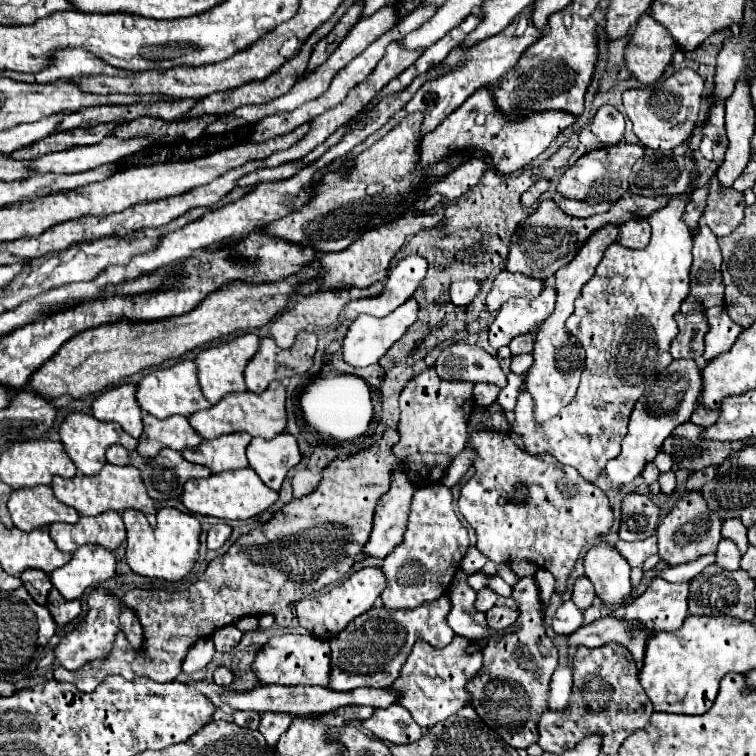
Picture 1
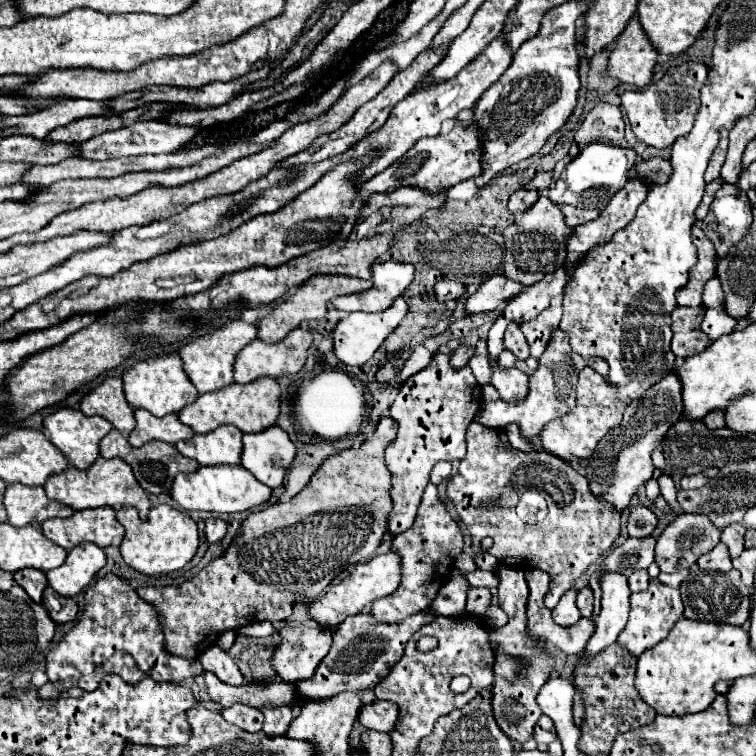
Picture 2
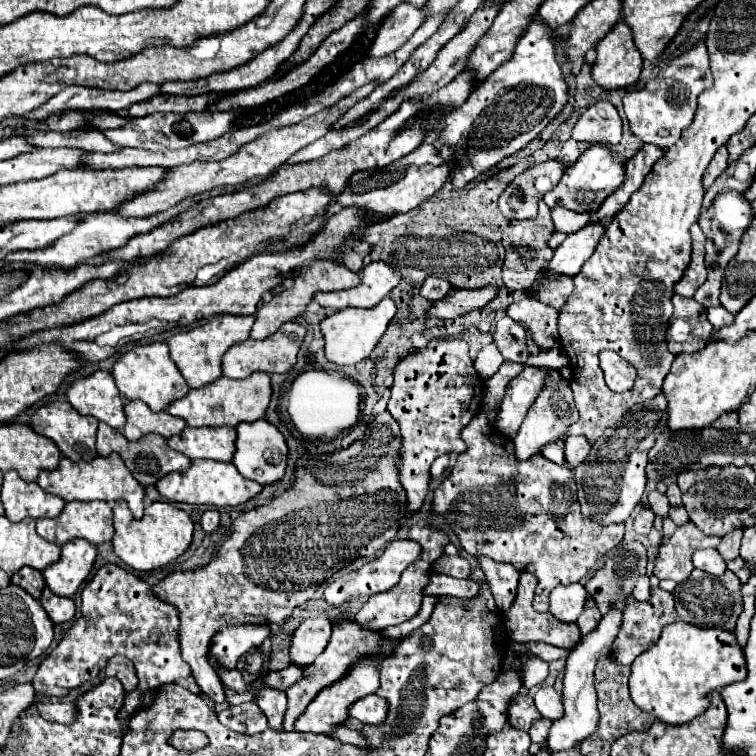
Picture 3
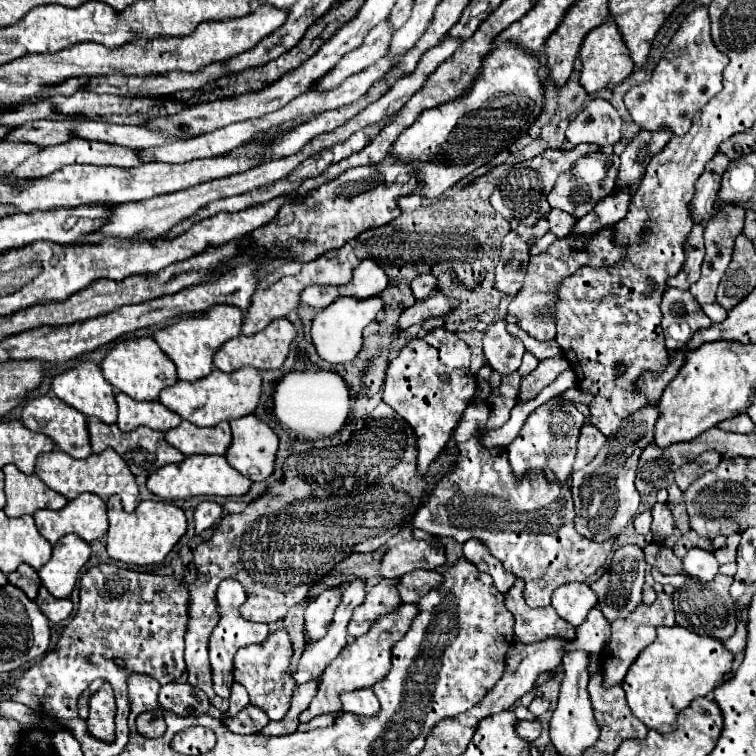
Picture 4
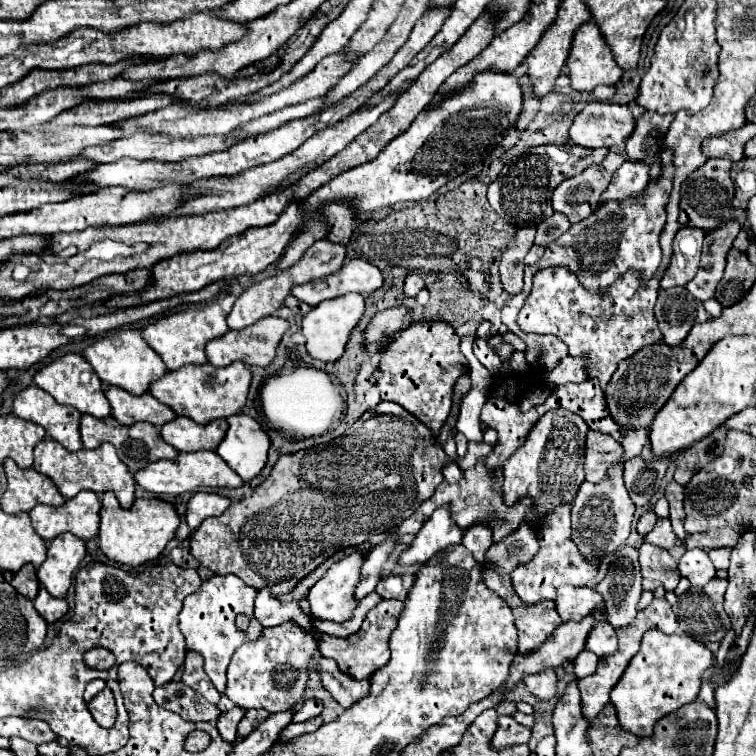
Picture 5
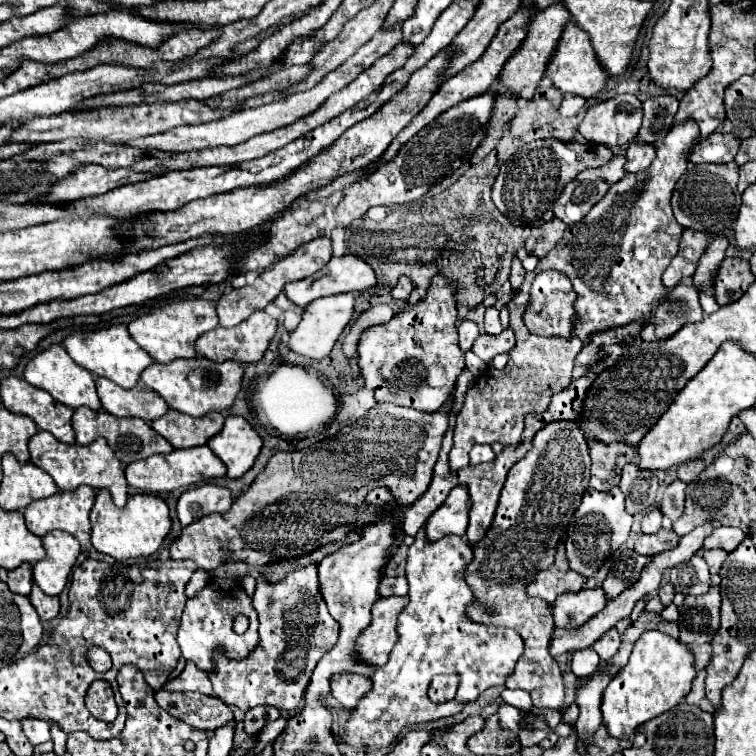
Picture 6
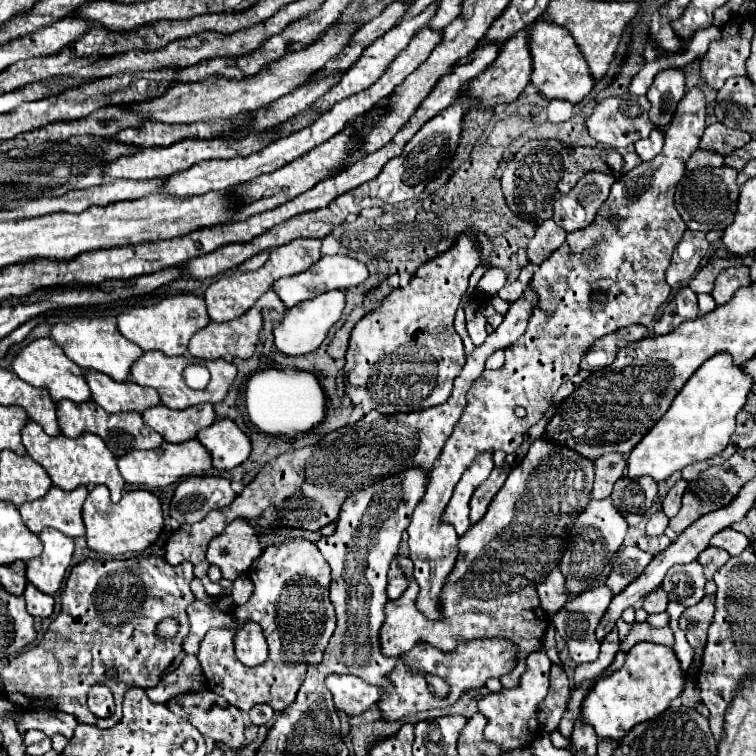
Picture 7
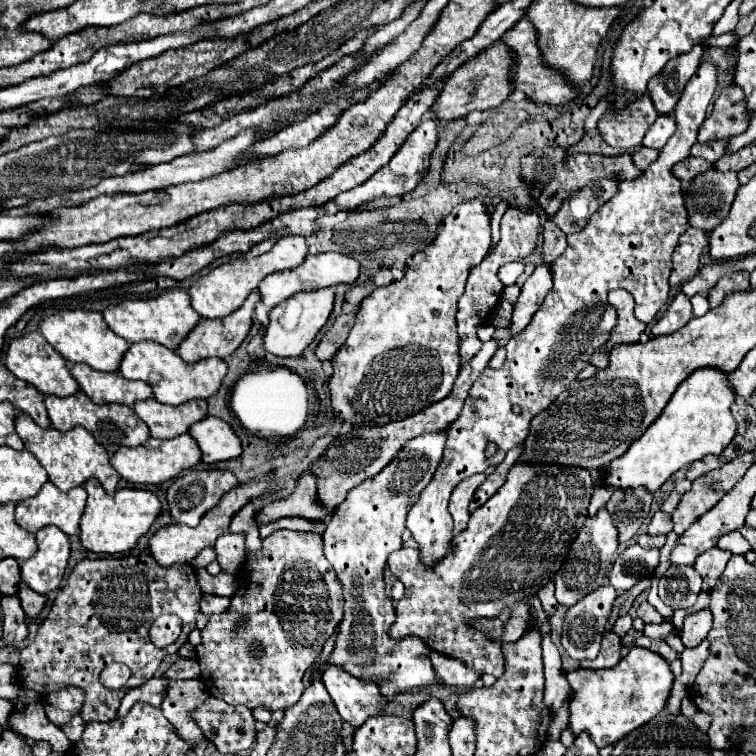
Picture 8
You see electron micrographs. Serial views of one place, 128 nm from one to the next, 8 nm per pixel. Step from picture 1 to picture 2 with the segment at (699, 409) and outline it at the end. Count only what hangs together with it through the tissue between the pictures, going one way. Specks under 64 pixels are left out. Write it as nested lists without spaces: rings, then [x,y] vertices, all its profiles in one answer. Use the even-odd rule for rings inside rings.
[[[714,410],[714,412],[710,412],[708,416],[704,416],[702,422],[704,422],[708,428],[724,428],[724,412],[722,412],[722,410]]]

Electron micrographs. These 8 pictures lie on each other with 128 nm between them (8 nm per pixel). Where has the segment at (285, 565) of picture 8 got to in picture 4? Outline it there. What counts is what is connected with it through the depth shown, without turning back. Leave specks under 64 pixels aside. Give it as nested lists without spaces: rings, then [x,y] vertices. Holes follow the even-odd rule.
[[[400,578],[396,580],[382,580],[370,588],[364,602],[355,608],[348,624],[348,634],[358,638],[370,630],[370,626],[384,614],[398,610],[404,602],[398,592]],[[284,630],[272,632],[268,640],[264,640],[264,644],[252,644],[248,648],[240,648],[240,652],[236,654],[234,680],[248,690],[250,702],[262,708],[270,720],[282,720],[290,708],[292,692],[296,686],[288,668],[290,658],[292,658],[292,644]]]

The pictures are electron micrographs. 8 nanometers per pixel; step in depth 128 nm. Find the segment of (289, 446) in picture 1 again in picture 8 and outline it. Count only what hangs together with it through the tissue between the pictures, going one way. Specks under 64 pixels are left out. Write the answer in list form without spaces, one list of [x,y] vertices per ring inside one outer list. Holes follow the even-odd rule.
[[[204,418],[190,428],[190,436],[198,442],[202,450],[204,464],[216,464],[224,460],[238,458],[242,454],[240,438],[234,434],[230,424],[220,418]]]

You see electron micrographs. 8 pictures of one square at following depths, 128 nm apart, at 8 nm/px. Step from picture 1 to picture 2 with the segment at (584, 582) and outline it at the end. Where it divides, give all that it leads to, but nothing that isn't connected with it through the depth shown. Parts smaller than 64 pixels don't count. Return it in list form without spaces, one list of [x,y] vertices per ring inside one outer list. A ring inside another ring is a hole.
[[[584,586],[582,590],[578,590],[578,610],[584,618],[592,616],[592,590],[590,590],[590,586]]]

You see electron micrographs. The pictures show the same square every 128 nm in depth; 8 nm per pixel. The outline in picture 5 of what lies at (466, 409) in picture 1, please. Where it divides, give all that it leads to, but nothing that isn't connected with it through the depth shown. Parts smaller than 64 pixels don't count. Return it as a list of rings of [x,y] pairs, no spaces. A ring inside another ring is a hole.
[[[416,322],[392,340],[380,362],[384,376],[378,380],[382,400],[390,400],[406,408],[422,420],[432,432],[440,432],[452,410],[452,394],[456,380],[468,372],[468,362],[460,352],[460,338],[446,322]]]

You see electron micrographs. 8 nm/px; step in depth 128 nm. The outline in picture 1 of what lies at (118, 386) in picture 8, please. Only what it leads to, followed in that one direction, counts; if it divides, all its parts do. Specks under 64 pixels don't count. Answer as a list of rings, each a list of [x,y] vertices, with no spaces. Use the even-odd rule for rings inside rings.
[[[144,414],[144,432],[138,440],[138,454],[144,458],[154,458],[162,448],[186,450],[196,448],[202,442],[202,436],[190,426],[186,416],[172,416],[158,420],[150,414]]]

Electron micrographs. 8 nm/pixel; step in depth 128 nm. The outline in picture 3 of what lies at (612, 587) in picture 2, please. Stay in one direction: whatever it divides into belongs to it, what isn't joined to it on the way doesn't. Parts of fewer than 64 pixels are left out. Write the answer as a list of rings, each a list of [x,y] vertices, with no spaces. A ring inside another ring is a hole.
[[[612,608],[606,616],[602,616],[602,620],[598,622],[598,626],[584,636],[576,648],[568,654],[568,662],[566,662],[566,676],[564,676],[564,716],[560,720],[556,720],[550,728],[550,736],[548,736],[548,746],[552,750],[568,750],[574,748],[574,744],[582,742],[584,738],[588,738],[598,724],[598,708],[596,708],[596,690],[594,690],[594,666],[598,662],[598,658],[602,654],[610,654],[612,650],[612,642],[616,638],[616,634],[620,632],[622,626],[622,612]]]

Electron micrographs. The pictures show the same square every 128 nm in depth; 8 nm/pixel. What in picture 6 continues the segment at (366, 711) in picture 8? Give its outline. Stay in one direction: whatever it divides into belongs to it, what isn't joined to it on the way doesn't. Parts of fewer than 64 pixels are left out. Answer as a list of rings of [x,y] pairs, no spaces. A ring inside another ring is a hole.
[[[342,672],[332,676],[330,680],[332,686],[332,696],[348,710],[352,710],[358,700],[372,688],[370,676],[364,674],[352,674],[352,672]]]

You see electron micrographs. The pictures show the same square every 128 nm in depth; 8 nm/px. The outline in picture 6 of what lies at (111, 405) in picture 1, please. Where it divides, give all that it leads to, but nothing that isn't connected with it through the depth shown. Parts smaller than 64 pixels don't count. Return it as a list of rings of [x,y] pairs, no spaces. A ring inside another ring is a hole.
[[[54,344],[52,348],[36,354],[28,362],[28,366],[24,370],[24,380],[38,386],[38,388],[42,388],[42,390],[46,390],[46,392],[50,392],[56,402],[60,402],[64,406],[70,406],[74,410],[80,408],[80,406],[86,406],[90,410],[100,410],[102,408],[102,402],[100,402],[100,398],[96,394],[96,380],[92,378],[92,374],[88,370],[80,368],[68,356],[68,352],[64,352],[64,348],[58,346],[58,344]]]

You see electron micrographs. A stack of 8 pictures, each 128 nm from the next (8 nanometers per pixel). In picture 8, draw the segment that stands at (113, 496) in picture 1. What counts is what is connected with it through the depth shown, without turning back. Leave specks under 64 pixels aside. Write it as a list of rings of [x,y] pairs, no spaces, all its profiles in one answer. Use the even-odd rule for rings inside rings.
[[[20,414],[16,418],[16,430],[18,436],[22,438],[24,446],[28,452],[32,452],[36,456],[36,460],[44,466],[44,470],[50,476],[50,482],[58,488],[58,490],[72,490],[80,484],[84,484],[88,478],[96,478],[100,480],[100,484],[104,486],[104,490],[112,496],[116,492],[118,486],[118,472],[112,468],[108,452],[94,440],[92,434],[88,434],[84,428],[76,426],[70,432],[62,434],[56,432],[54,428],[40,428],[32,418],[28,418],[28,414]]]

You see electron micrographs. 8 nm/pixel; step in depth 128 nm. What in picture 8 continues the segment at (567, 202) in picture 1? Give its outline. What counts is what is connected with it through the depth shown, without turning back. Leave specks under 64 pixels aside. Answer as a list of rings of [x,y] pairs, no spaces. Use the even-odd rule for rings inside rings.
[[[546,220],[546,224],[542,226],[542,254],[540,254],[544,264],[552,264],[552,260],[556,260],[556,256],[560,256],[564,248],[566,248],[564,232],[552,220]]]

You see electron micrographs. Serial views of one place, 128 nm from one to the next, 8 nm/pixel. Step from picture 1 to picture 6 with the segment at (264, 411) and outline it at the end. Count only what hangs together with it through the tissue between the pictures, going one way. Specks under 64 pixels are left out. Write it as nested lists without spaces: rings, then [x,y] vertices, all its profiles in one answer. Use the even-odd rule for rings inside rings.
[[[196,358],[196,360],[174,360],[172,364],[152,364],[148,366],[142,376],[140,376],[140,382],[148,388],[152,388],[154,392],[158,392],[172,410],[178,410],[178,412],[184,412],[184,414],[190,414],[190,416],[206,416],[210,412],[228,412],[230,406],[234,404],[238,392],[240,392],[240,386],[242,386],[242,376],[244,376],[244,368],[238,364],[238,362],[222,362],[222,364],[216,364],[216,362],[210,362],[206,358]],[[194,368],[204,368],[206,372],[212,372],[216,378],[218,378],[218,384],[216,386],[210,386],[208,390],[196,390],[190,386],[188,382],[188,374],[194,370]]]

